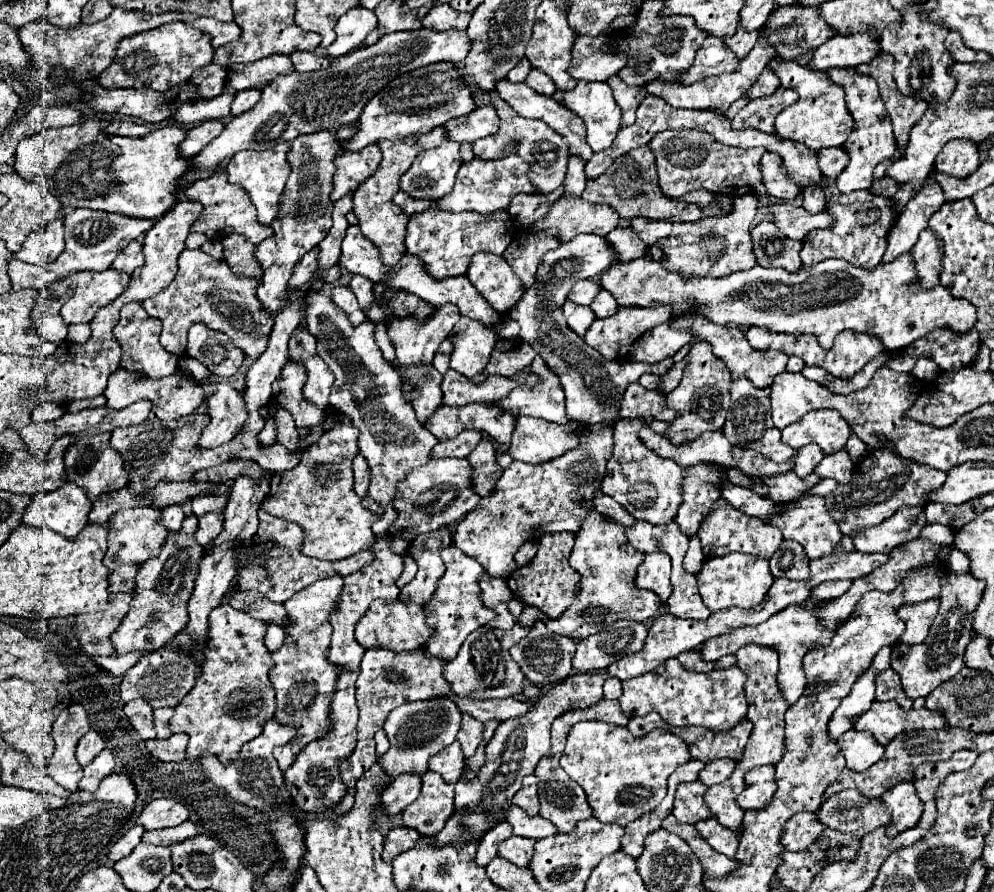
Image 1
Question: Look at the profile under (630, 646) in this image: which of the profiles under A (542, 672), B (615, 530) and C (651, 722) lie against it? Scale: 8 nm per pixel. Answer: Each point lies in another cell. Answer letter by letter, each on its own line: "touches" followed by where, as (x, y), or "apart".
A: touches (573, 656)
B: touches (610, 625)
C: apart

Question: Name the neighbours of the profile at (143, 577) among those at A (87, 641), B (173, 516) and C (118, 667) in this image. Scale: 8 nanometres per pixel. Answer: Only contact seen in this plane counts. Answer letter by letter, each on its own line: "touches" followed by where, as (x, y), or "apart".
A: touches (119, 626)
B: touches (180, 527)
C: touches (132, 651)

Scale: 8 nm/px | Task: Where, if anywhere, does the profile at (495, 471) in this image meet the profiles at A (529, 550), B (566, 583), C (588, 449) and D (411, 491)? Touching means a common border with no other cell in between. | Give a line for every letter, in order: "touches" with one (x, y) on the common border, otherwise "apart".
A: apart
B: apart
C: touches (495, 486)
D: touches (471, 478)

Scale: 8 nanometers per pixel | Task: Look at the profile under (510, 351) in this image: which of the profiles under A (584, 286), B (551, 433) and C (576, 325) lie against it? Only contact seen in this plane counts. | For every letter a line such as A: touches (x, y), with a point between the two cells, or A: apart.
A: apart
B: apart
C: apart

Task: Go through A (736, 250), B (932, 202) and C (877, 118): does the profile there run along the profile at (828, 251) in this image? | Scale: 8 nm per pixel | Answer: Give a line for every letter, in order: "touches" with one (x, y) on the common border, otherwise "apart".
A: apart
B: touches (888, 233)
C: touches (853, 191)

